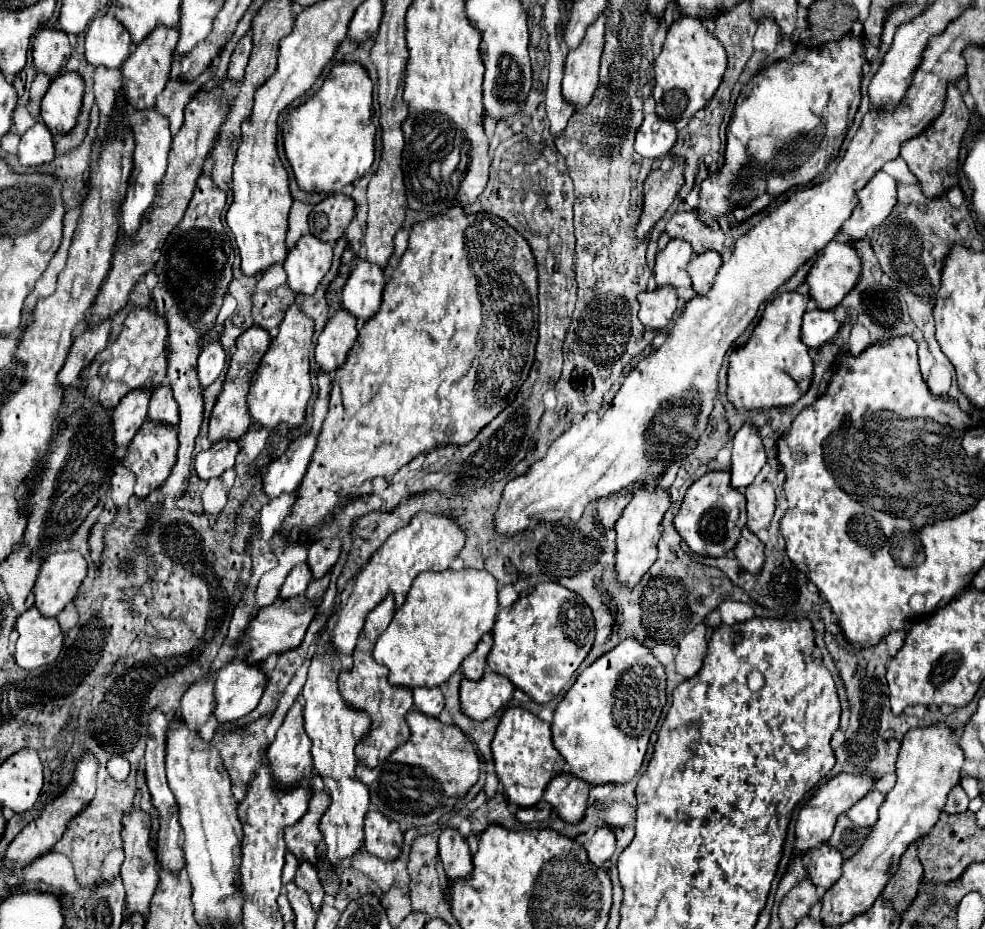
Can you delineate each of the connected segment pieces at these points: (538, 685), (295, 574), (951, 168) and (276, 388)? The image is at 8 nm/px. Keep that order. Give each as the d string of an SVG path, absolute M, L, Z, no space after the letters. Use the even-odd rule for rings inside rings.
M543 582L529 596L499 610L493 626L493 650L487 664L493 672L507 676L539 704L555 698L573 678L595 640L595 622L585 600L555 582Z
M307 562L297 564L285 578L285 584L281 588L281 598L291 598L291 596L299 596L307 590L307 584L311 582L311 570L307 566Z
M949 84L941 116L933 122L931 128L927 128L923 134L907 140L901 146L901 158L907 162L909 170L917 176L917 180L923 188L923 194L927 198L943 196L949 188L957 186L957 182L959 182L959 150L961 150L961 142L963 142L967 126L969 126L969 112L963 104L959 90L953 84Z
M289 306L285 310L285 318L279 326L277 338L271 340L271 346L267 354L263 356L253 380L251 380L251 390L247 394L247 406L253 422L267 430L277 430L281 424L287 424L289 430L299 428L305 422L305 410L307 402L311 398L311 376L309 376L309 356L311 356L311 338L313 338L313 320L307 318L297 306Z

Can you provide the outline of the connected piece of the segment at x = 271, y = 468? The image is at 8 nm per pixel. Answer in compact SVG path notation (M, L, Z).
M311 434L299 436L281 458L273 460L265 468L263 492L269 496L269 500L277 498L283 492L293 492L301 484L305 470L311 462L315 444L317 444L315 436L311 436Z

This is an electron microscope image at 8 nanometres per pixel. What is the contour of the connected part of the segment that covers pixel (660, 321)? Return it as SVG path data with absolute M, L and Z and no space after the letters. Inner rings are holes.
M655 288L651 292L641 292L639 300L639 320L645 328L663 330L675 308L677 308L677 290L675 288Z

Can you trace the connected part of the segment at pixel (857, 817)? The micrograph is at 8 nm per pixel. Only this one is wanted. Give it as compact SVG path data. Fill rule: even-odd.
M871 790L867 792L867 796L863 796L859 802L855 802L849 810L847 816L857 824L857 826L867 826L871 828L877 822L877 810L883 804L885 796L879 790Z

